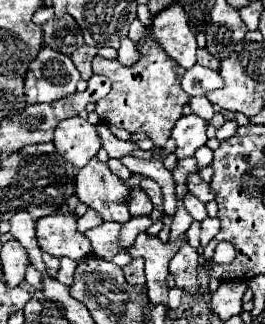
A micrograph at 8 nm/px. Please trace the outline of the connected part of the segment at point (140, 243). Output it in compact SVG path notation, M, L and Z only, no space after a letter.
M147 233L135 239L129 255L145 259L145 277L147 277L147 295L151 305L165 305L167 307L167 275L169 275L169 261L187 241L187 235L177 237L171 245L163 245L157 237L149 237Z

